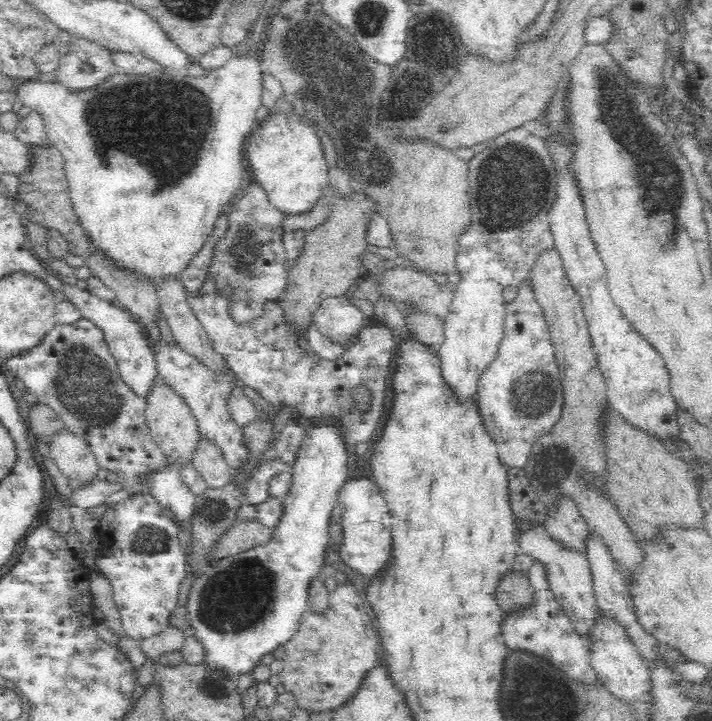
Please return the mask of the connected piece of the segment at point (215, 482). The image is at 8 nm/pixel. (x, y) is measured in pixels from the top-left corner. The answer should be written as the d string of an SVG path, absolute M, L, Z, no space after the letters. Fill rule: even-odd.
M203 439L194 456L194 468L200 473L207 489L224 490L233 481L233 470L224 462L216 448Z

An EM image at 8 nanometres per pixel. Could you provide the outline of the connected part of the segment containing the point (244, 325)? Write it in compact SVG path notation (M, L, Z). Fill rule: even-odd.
M220 213L216 226L210 234L203 250L195 257L193 264L180 276L185 301L189 310L208 337L209 344L216 355L224 357L225 363L231 368L234 376L244 386L252 388L258 396L264 398L273 409L279 412L292 412L298 418L299 426L322 428L331 426L337 430L345 455L350 464L352 478L366 477L366 468L356 454L356 446L362 442L371 442L374 430L380 428L382 416L386 412L386 394L390 390L390 374L394 370L394 358L398 355L393 333L383 326L366 327L358 331L356 344L346 346L345 351L334 360L324 359L314 351L308 351L298 344L296 323L288 317L280 305L280 299L266 297L259 300L257 313L243 321L238 321L230 314L230 308L236 304L236 295L226 293L224 287L202 292L202 284L209 278L213 268L218 244L228 236L230 221L228 216ZM358 384L366 386L373 396L372 408L367 413L355 410L351 398L352 388Z

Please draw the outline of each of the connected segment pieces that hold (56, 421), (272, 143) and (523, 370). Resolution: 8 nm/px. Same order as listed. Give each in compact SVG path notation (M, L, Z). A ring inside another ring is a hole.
M37 404L32 408L29 419L31 422L29 430L33 440L38 440L49 447L54 442L54 438L65 430L64 423L56 413L44 405Z
M278 113L268 116L262 124L258 125L248 138L246 147L246 160L250 164L247 177L250 182L258 185L266 196L269 203L276 209L276 212L286 216L302 216L314 210L316 203L325 194L324 188L329 185L328 169L320 141L316 135L306 128L296 114L287 116Z
M526 282L518 286L518 294L514 300L505 303L503 325L503 336L497 346L496 354L480 378L476 408L481 414L481 426L484 432L488 433L489 439L495 444L496 456L500 464L506 466L508 470L519 470L526 464L532 445L540 436L548 434L560 420L563 411L563 388L550 325L530 285Z

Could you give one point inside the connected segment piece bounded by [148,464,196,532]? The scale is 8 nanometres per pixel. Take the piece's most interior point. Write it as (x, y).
(167, 488)

